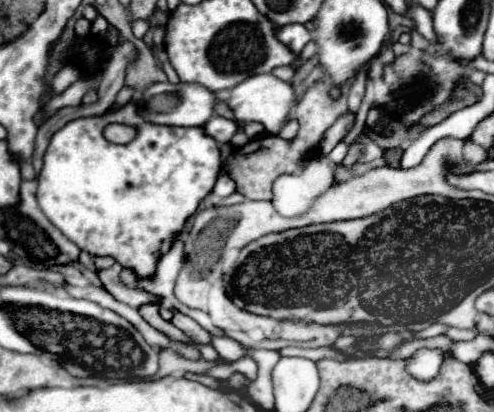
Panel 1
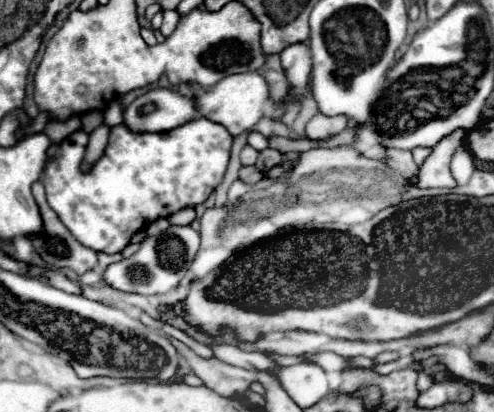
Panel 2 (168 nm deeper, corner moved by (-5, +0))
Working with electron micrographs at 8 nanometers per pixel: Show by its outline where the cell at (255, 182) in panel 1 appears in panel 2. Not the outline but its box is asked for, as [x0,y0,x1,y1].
[307,114,349,140]

